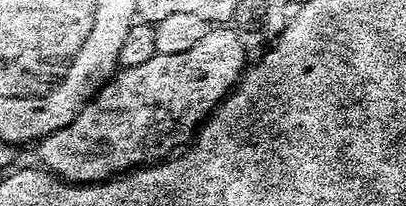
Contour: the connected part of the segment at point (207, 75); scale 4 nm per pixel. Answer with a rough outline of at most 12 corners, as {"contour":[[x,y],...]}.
{"contour":[[211,25],[188,52],[119,69],[37,143],[97,184],[181,151],[247,69]]}

